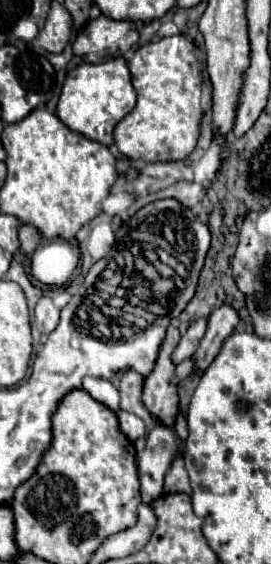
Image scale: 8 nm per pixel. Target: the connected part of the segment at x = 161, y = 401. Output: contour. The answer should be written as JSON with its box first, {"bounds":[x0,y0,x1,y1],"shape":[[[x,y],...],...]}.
{"bounds":[143,325,179,425],"shape":[[[171,325],[167,329],[167,337],[161,345],[157,363],[155,363],[153,371],[145,377],[145,385],[143,385],[145,407],[149,409],[149,413],[153,413],[157,419],[161,419],[163,425],[171,425],[175,421],[177,405],[179,405],[177,387],[171,385],[171,377],[175,373],[171,353],[177,347],[177,343],[179,343],[179,329]]]}

